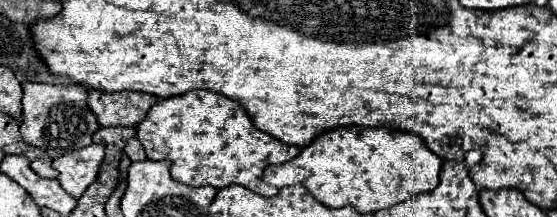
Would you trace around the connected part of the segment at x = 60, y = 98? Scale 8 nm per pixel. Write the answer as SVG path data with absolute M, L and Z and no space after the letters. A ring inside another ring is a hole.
M22 83L22 125L20 133L28 145L44 149L52 159L82 149L92 143L92 135L100 129L86 99L88 91L82 85L44 85Z

